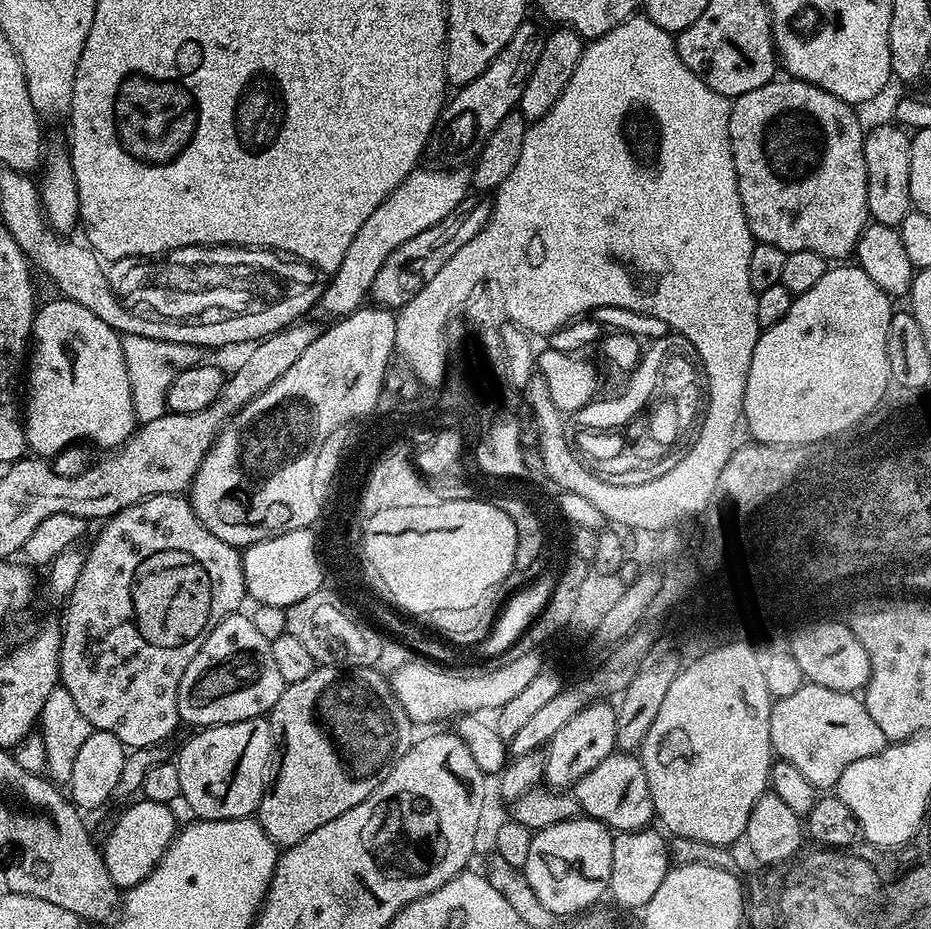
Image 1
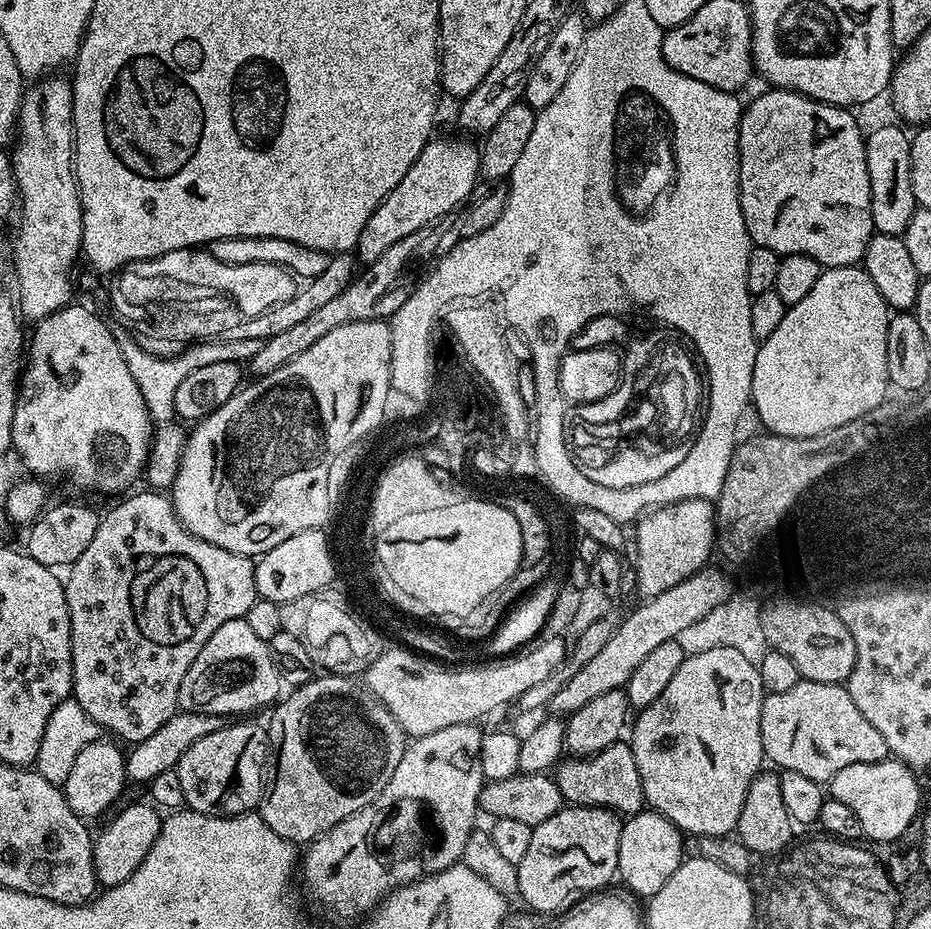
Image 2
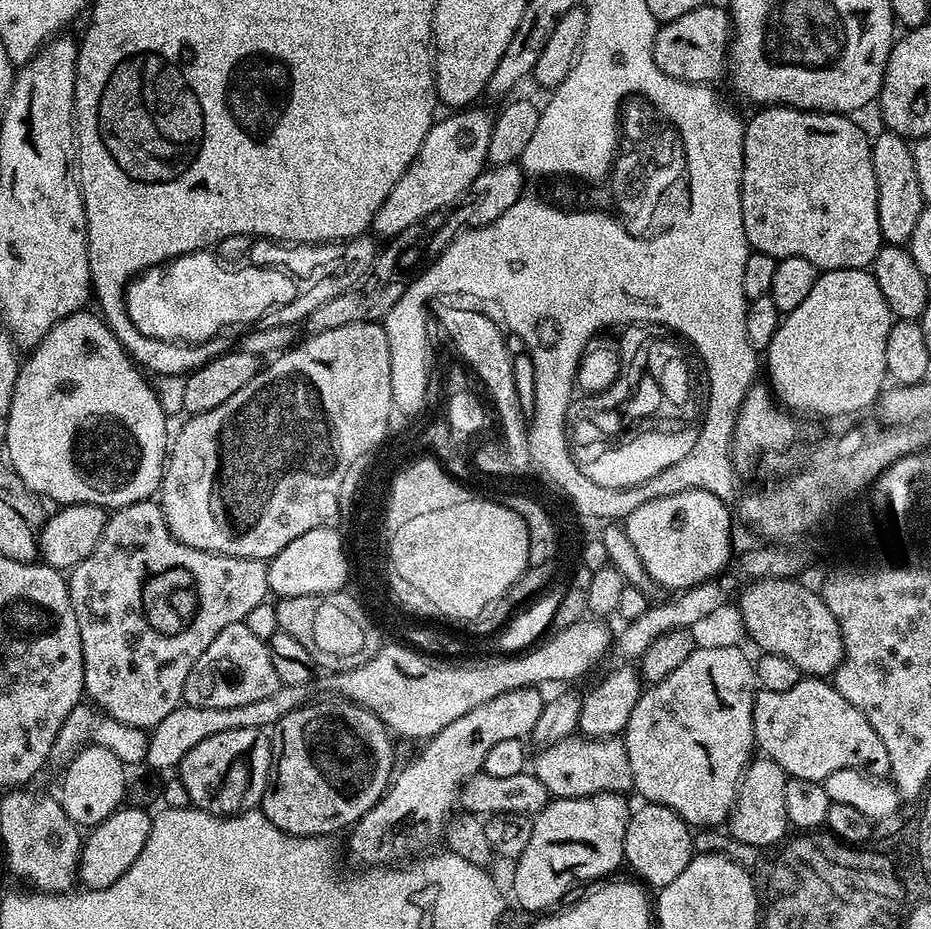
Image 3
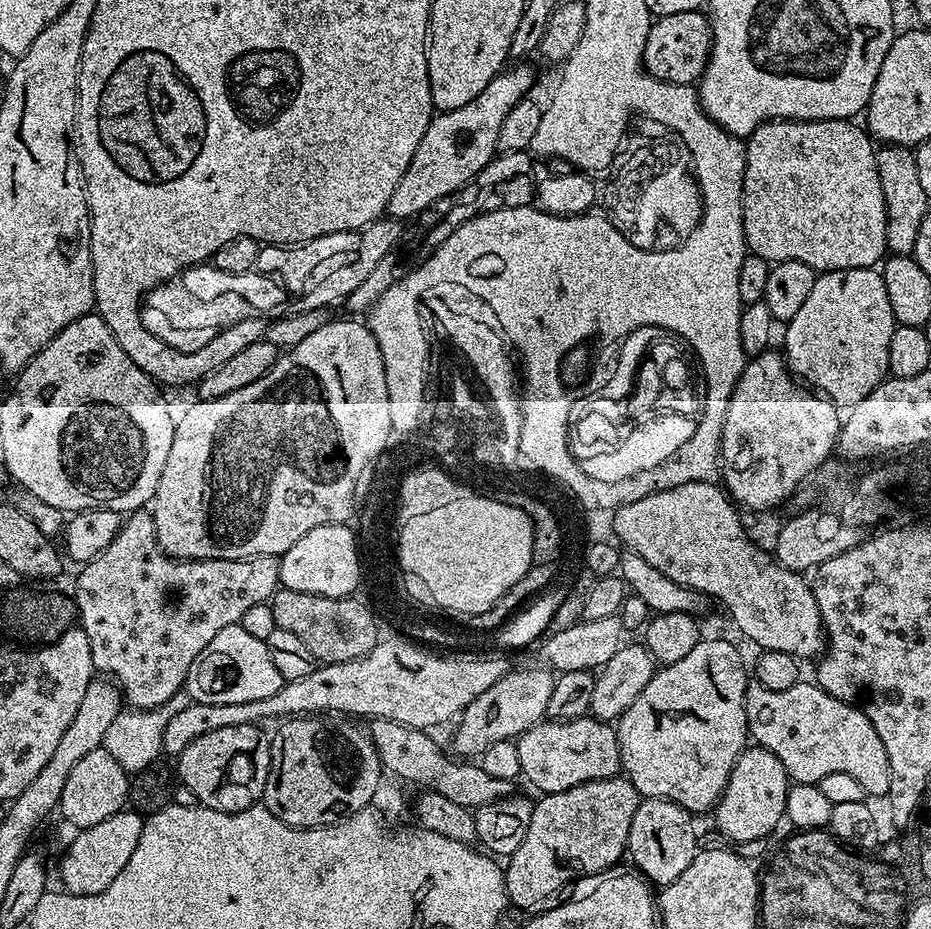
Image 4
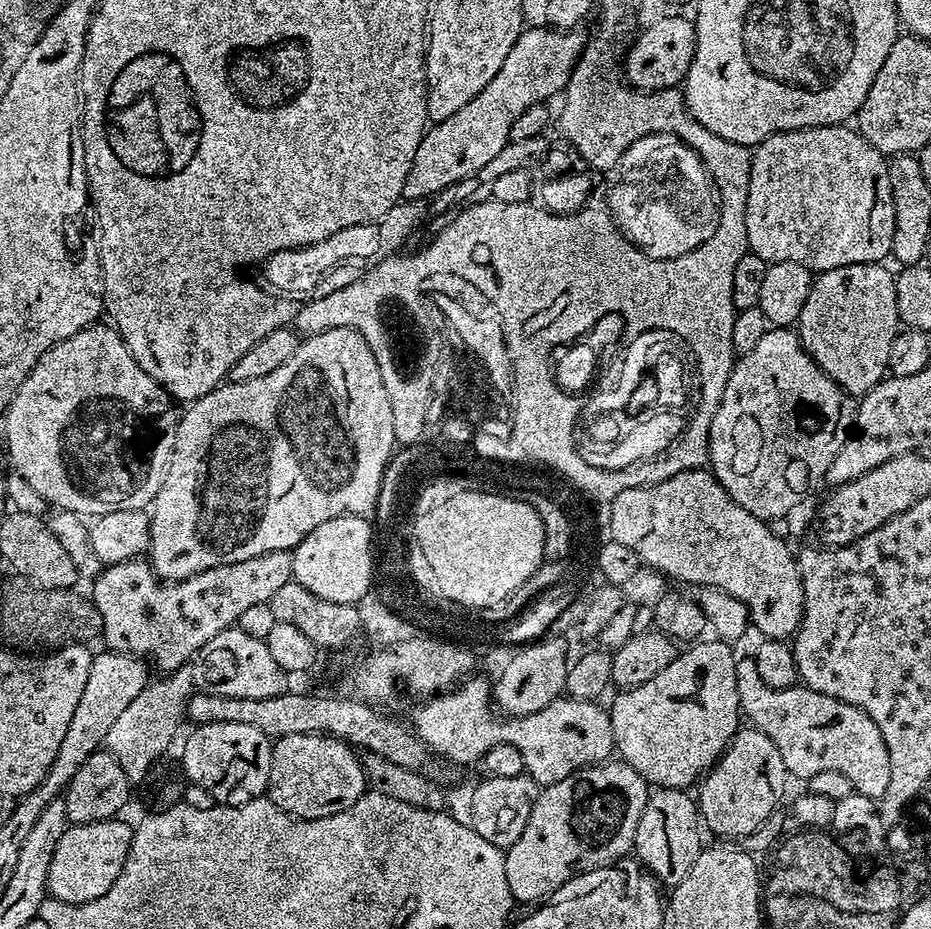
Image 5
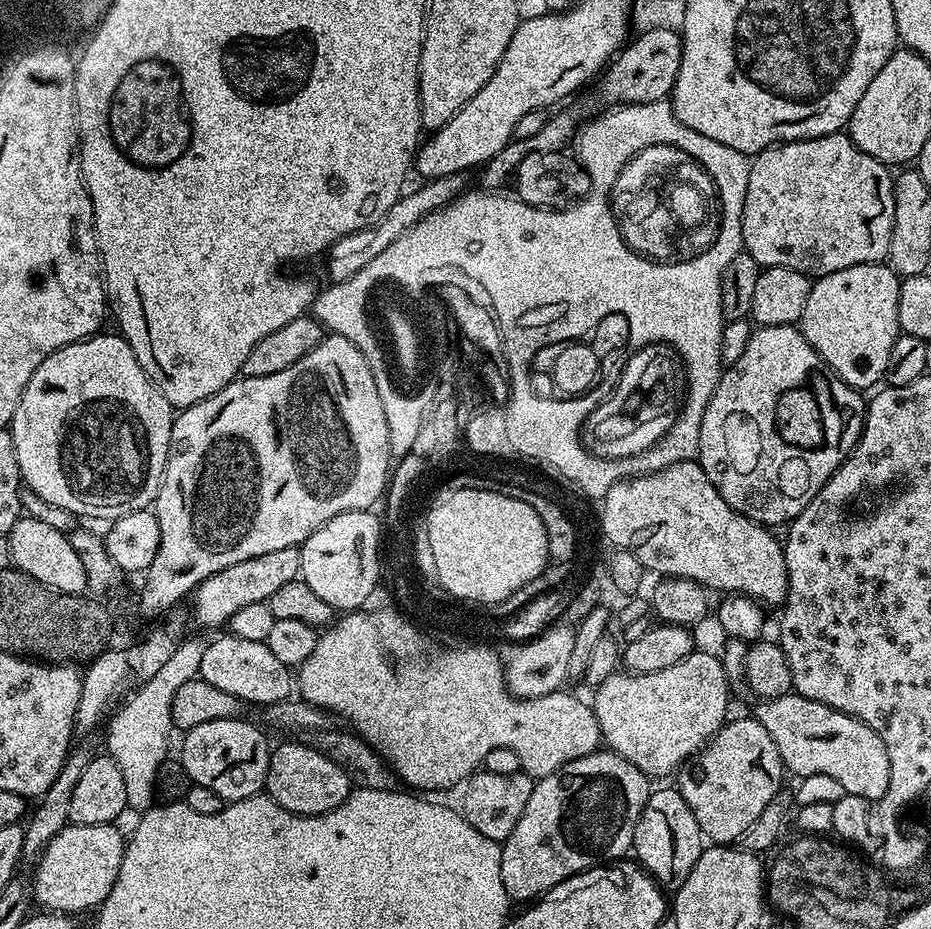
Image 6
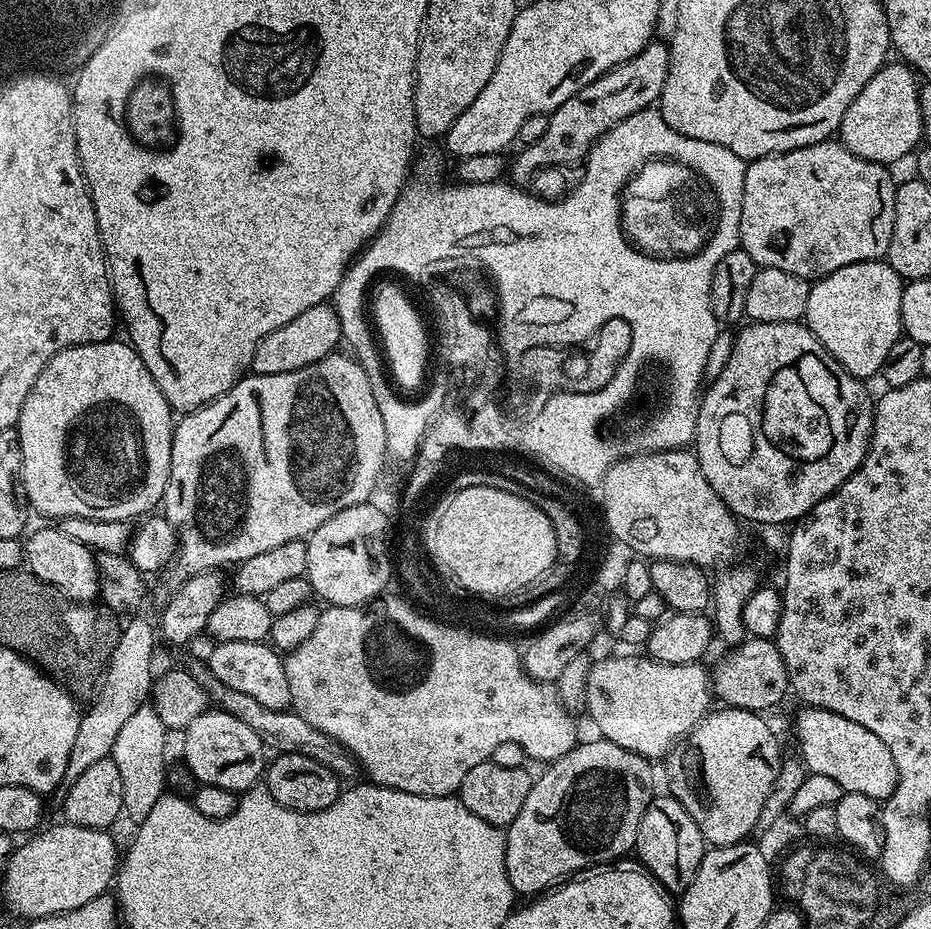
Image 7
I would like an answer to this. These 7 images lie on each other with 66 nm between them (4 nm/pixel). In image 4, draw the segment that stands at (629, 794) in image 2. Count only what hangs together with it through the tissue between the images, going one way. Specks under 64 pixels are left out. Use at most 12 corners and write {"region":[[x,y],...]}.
{"region":[[545,719],[516,745],[540,794],[622,768],[615,727]]}

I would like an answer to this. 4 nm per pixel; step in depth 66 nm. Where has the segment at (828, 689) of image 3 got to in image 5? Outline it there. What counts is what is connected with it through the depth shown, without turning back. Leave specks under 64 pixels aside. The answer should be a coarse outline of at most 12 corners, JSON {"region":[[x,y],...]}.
{"region":[[737,659],[743,719],[807,782],[838,770],[879,801],[890,754],[862,709],[766,686]]}

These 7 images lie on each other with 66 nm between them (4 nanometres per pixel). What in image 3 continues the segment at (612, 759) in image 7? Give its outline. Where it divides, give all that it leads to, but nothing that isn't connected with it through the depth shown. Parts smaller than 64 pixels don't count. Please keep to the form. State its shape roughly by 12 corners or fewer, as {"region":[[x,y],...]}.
{"region":[[618,792],[549,799],[514,861],[526,911],[625,863]]}

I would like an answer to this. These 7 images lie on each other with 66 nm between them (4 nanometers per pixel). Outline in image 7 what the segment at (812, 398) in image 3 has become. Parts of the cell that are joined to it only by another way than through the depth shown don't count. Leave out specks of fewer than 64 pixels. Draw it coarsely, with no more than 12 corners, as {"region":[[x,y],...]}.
{"region":[[883,259],[812,284],[803,319],[851,376],[883,369],[905,281]]}

